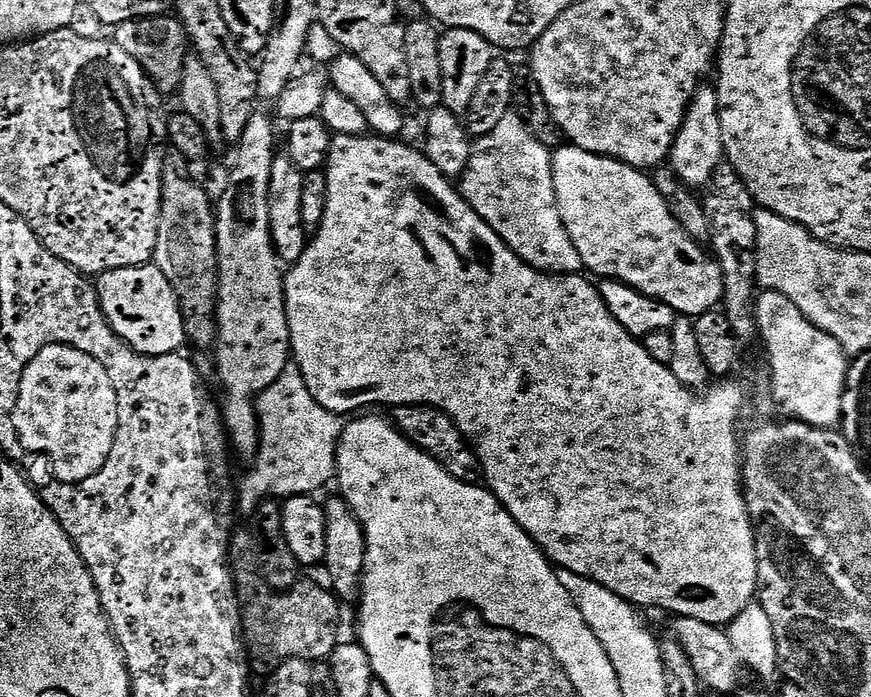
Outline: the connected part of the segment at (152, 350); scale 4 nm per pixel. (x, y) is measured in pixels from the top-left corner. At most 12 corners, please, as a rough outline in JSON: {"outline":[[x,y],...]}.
{"outline":[[151,263],[98,278],[134,351],[175,356],[189,325],[173,277]]}

